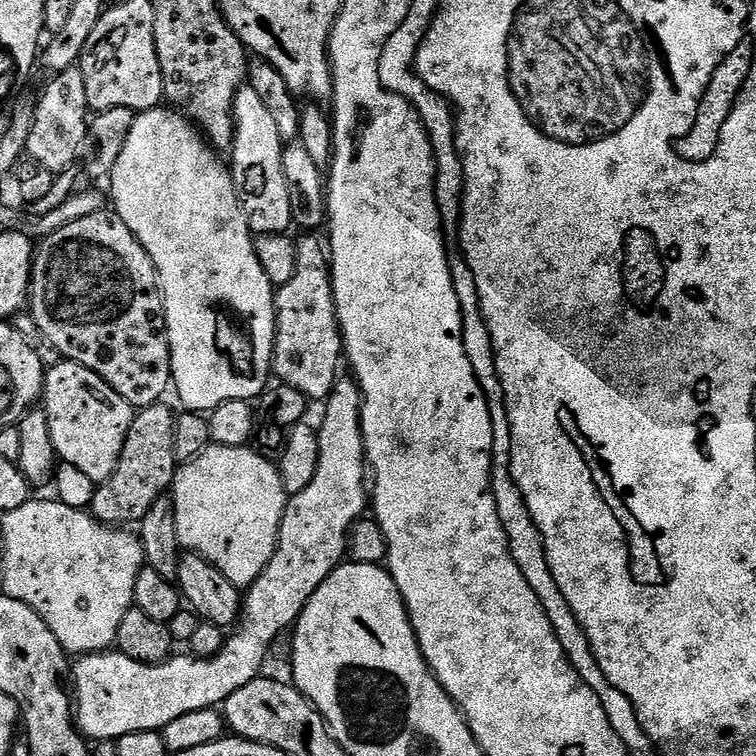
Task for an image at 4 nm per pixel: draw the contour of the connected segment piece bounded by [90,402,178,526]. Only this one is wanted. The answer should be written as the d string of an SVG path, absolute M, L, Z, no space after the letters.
M164 402L137 411L114 474L97 487L93 496L90 512L95 519L109 526L135 525L171 489L178 467L174 454L175 425L176 416Z

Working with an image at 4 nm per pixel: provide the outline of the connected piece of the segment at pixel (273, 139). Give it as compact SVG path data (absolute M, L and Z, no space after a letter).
M245 86L236 93L231 110L231 115L236 116L236 141L232 144L230 171L252 233L256 236L278 236L293 227L290 186L286 186L284 169L286 140L280 137L280 124L264 100L267 99L251 86Z

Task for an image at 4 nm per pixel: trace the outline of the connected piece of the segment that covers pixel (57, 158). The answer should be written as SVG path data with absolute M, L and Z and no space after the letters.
M79 66L55 73L51 79L40 96L40 104L35 105L36 121L30 134L27 155L35 163L60 174L79 156L81 159L82 149L88 139L90 105L86 98L86 78L82 78Z

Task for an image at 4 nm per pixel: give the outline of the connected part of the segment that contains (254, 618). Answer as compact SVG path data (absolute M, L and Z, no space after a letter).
M337 379L328 399L323 401L324 421L320 424L320 437L315 437L314 440L318 446L318 462L314 465L311 476L307 477L305 484L308 485L301 492L291 493L288 505L284 507L274 554L260 577L243 593L242 621L235 625L234 631L225 639L220 653L211 656L209 660L201 660L191 654L176 654L162 664L143 664L134 658L126 658L118 650L109 650L93 652L75 661L70 672L70 680L74 685L74 719L77 728L89 741L115 742L126 734L160 732L167 724L174 722L174 718L190 714L190 710L223 705L230 694L234 694L234 690L242 690L242 686L261 675L260 667L263 666L272 643L295 625L296 619L310 602L314 590L318 590L318 586L326 582L335 568L345 563L348 534L369 507L370 488L366 483L366 457L360 425L360 385L355 379L344 379Z

